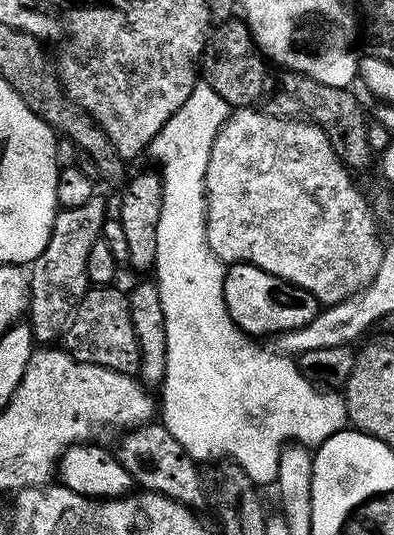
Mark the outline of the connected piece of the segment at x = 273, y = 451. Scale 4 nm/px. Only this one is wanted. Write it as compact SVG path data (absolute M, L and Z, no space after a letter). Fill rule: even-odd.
M200 80L150 146L150 152L162 158L162 204L157 221L157 264L154 269L154 281L164 310L167 342L165 378L160 386L160 421L195 461L228 455L255 485L270 486L277 478L279 456L284 446L293 442L316 448L338 430L345 429L348 419L345 397L341 393L316 387L293 357L252 344L253 341L228 316L223 298L227 269L212 252L206 236L205 177L215 136L231 112L232 108L224 98L206 80Z

